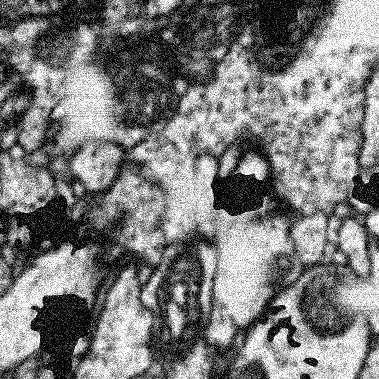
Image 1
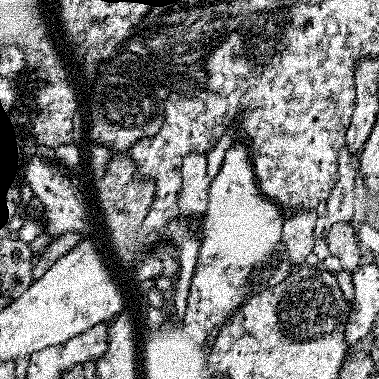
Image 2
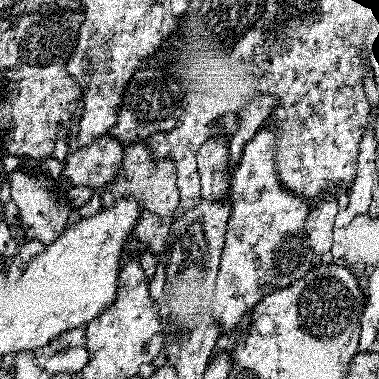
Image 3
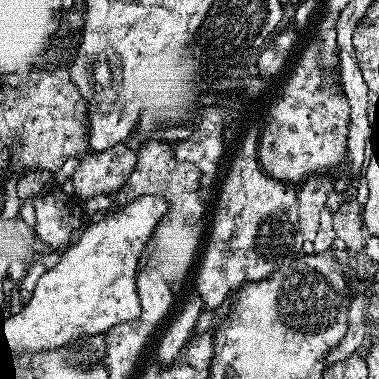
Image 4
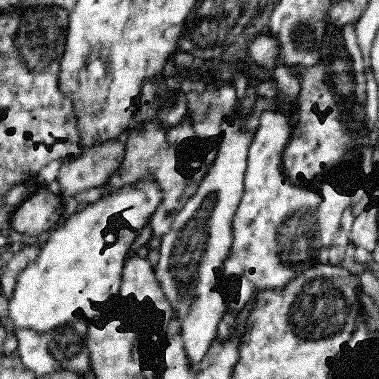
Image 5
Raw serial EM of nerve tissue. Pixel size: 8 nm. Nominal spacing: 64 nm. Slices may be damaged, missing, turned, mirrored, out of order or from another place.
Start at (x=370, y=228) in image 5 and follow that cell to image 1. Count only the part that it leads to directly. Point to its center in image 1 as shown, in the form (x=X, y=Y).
(x=353, y=237)

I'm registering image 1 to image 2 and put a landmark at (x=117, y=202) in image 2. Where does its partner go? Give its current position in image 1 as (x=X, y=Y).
(x=142, y=196)

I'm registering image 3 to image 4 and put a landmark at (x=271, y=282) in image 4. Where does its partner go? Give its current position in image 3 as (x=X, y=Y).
(x=288, y=291)

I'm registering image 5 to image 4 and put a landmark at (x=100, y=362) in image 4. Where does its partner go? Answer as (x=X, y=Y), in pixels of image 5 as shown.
(x=80, y=351)

